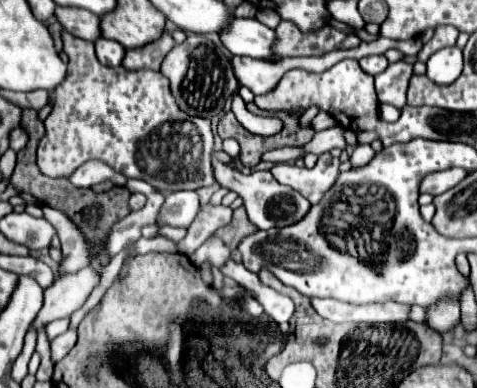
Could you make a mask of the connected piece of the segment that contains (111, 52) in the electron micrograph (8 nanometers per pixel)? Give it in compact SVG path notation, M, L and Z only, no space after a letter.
M99 37L95 41L95 51L97 51L99 63L103 63L107 67L119 67L123 61L123 55L125 55L125 49L117 41L111 41L105 37Z

